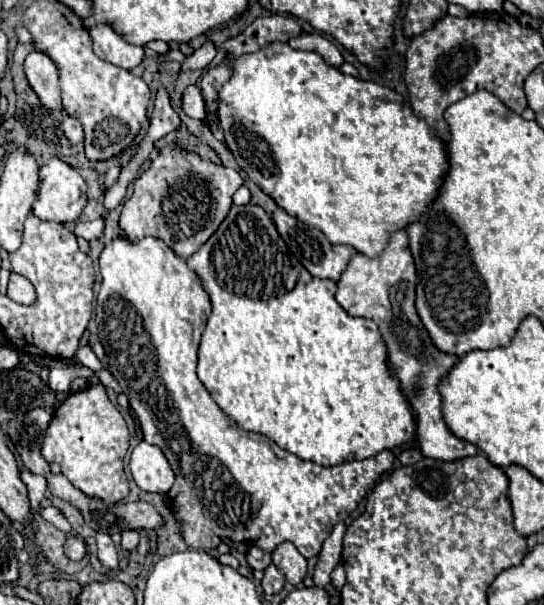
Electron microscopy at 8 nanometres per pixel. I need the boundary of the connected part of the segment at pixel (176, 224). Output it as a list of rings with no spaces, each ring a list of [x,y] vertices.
[[[172,141],[152,157],[150,167],[134,183],[134,193],[124,201],[120,213],[120,229],[130,241],[146,235],[160,237],[178,257],[188,259],[226,219],[240,185],[242,177],[236,169],[206,161]]]

